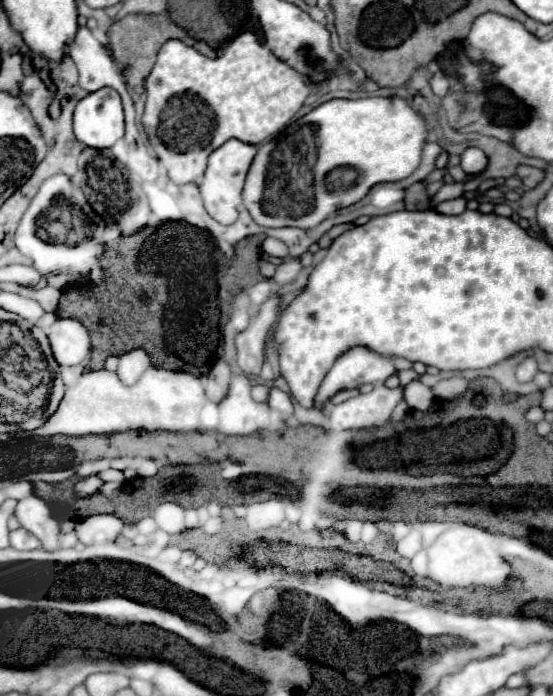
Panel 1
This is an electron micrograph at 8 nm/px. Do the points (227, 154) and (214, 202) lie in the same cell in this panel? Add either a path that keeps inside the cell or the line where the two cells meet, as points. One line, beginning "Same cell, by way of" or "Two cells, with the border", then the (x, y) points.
Same cell, by way of (227, 178)

